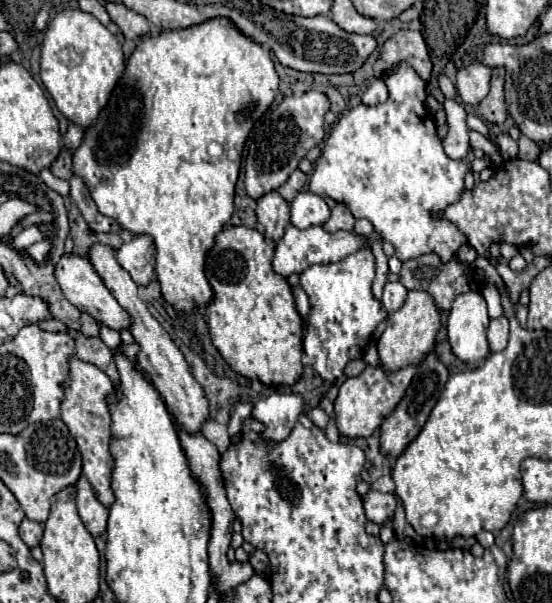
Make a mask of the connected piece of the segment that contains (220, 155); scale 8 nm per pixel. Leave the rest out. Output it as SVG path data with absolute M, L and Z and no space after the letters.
M224 16L208 18L190 28L164 30L158 36L146 38L140 42L140 46L136 46L132 56L128 58L122 80L112 90L112 96L110 96L108 104L102 108L102 112L98 114L98 120L94 122L94 126L88 126L84 130L82 144L76 148L76 152L72 156L72 172L84 180L98 210L106 216L116 218L124 230L130 230L134 234L150 234L154 238L154 244L158 250L156 276L162 286L162 294L164 294L166 302L170 302L176 310L188 312L194 304L198 308L204 308L212 300L212 288L204 276L204 258L206 258L206 252L212 248L216 234L224 228L224 224L230 220L230 216L234 212L234 186L236 186L236 180L240 174L244 142L246 142L252 126L256 124L256 120L260 120L262 114L268 110L268 106L274 102L274 98L278 94L278 84L280 84L280 78L278 78L274 62L270 58L270 50L262 44L252 42L246 34L242 34L234 26L232 20L228 20Z

